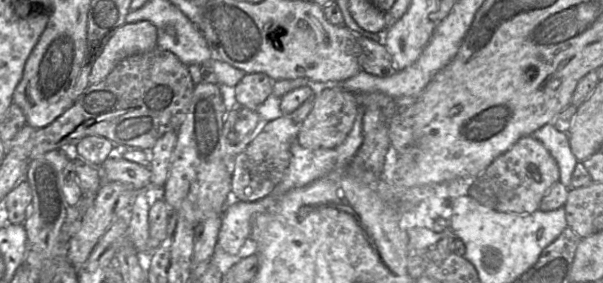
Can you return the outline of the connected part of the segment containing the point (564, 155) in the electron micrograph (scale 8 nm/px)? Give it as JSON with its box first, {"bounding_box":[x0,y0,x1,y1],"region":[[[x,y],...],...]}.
{"bounding_box":[531,123,578,188],"region":[[[547,123],[531,136],[539,140],[556,160],[560,170],[559,182],[572,188],[571,178],[578,160],[571,150],[568,133],[560,132],[552,123]]]}

